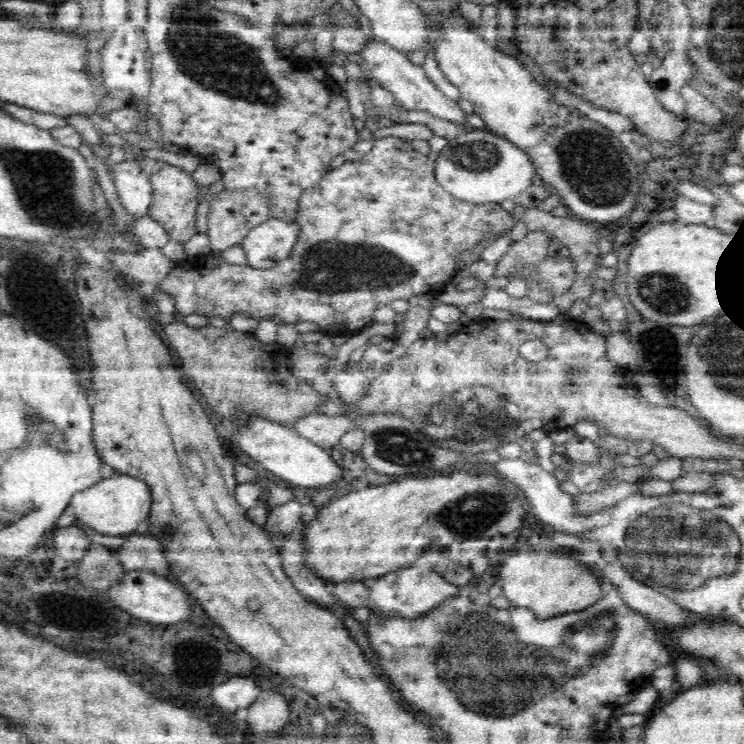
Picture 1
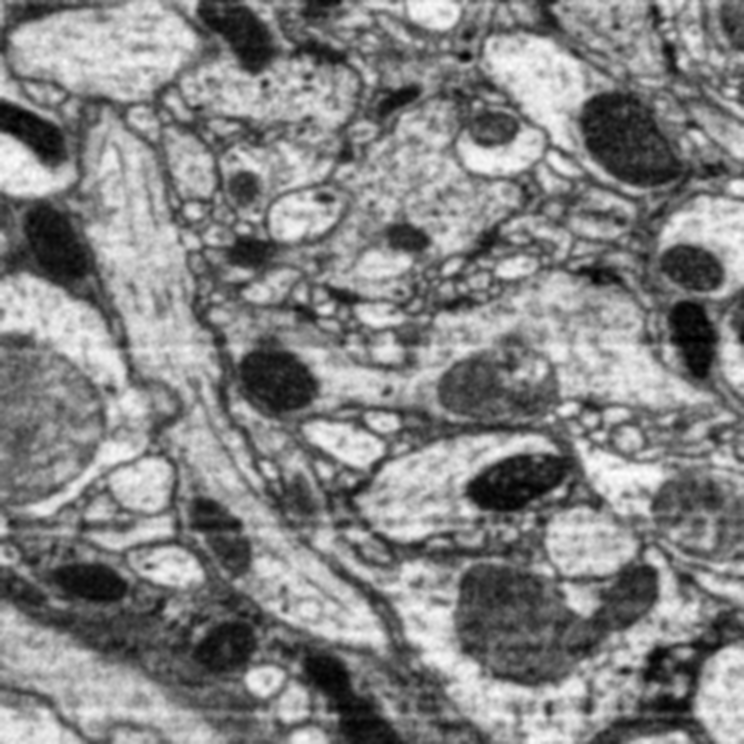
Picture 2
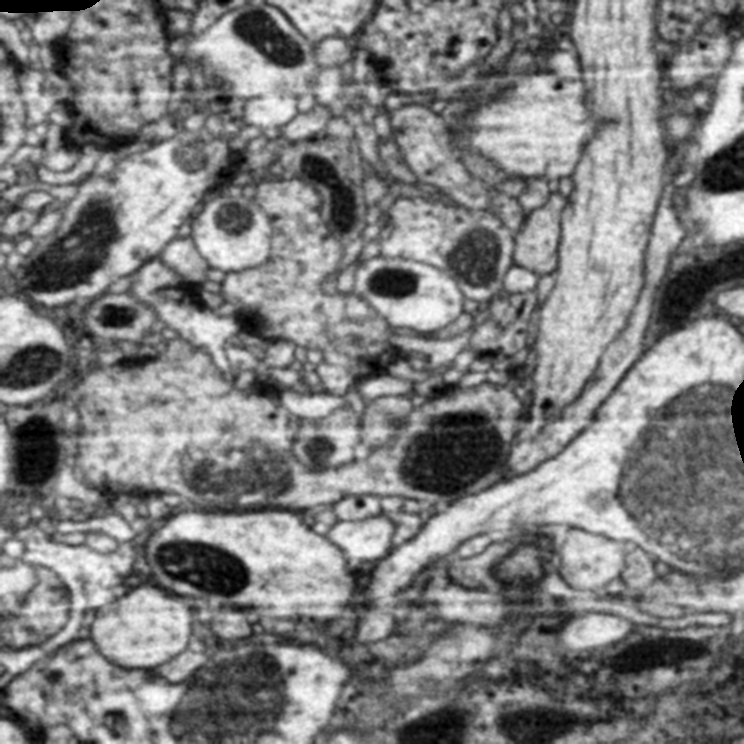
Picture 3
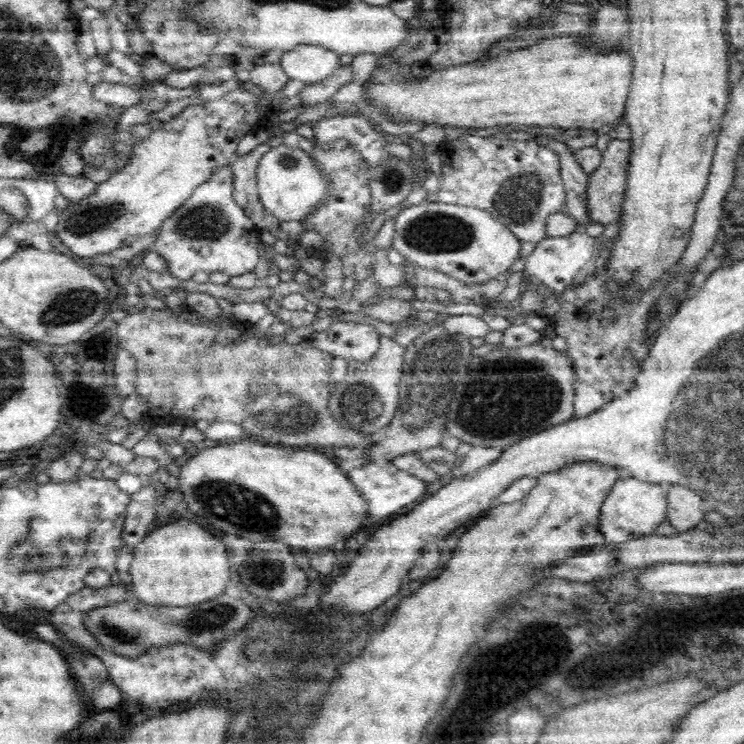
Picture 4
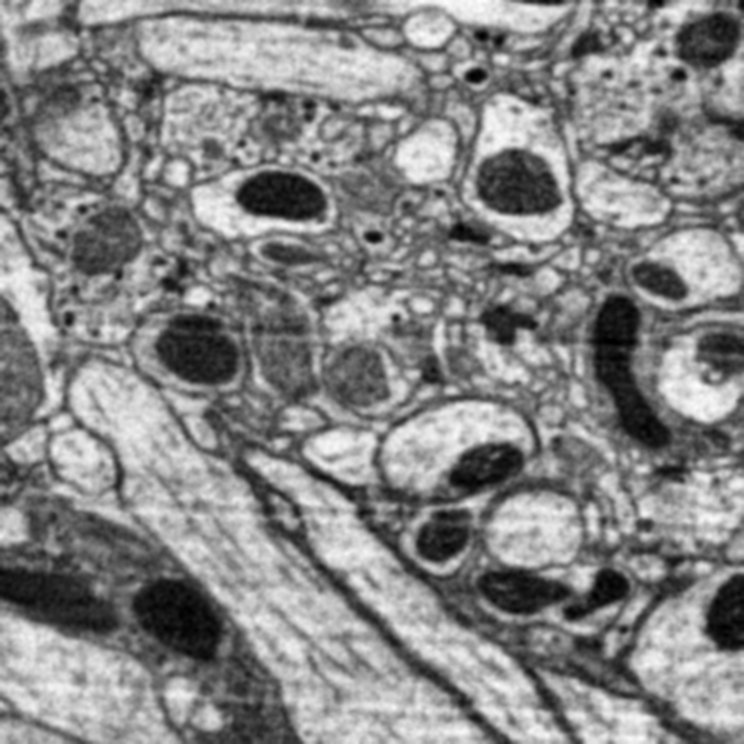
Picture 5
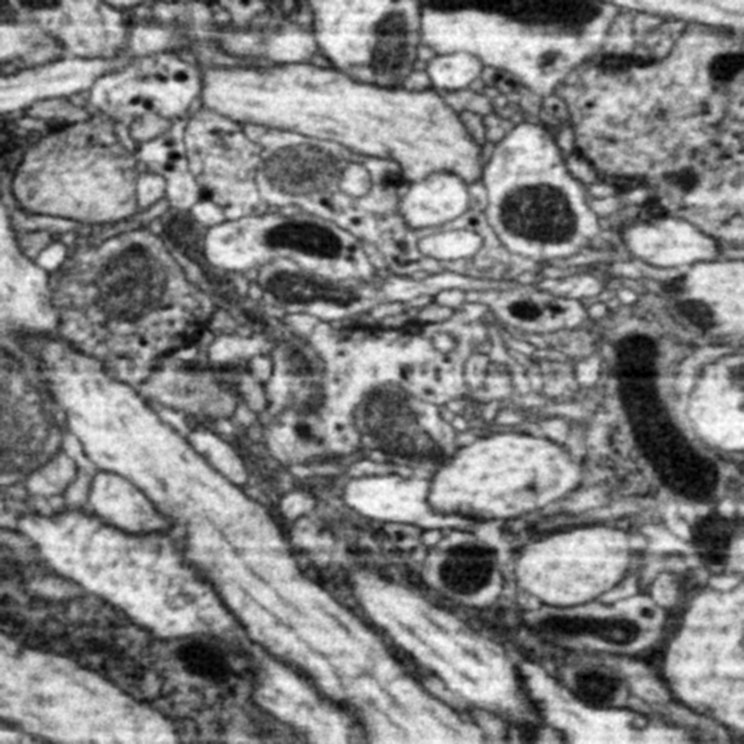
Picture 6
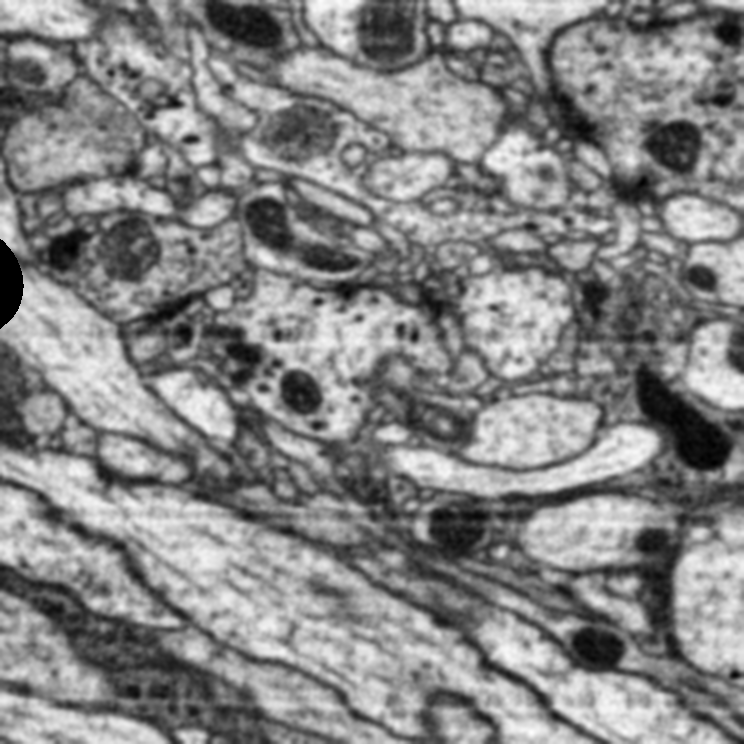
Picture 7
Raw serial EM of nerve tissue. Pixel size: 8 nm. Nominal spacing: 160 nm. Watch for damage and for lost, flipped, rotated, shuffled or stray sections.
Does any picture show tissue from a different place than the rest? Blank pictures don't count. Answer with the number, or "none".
none

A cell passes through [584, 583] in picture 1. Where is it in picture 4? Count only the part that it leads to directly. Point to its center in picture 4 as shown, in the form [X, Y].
[180, 564]

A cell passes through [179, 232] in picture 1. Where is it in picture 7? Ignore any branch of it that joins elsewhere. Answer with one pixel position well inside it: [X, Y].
[88, 135]

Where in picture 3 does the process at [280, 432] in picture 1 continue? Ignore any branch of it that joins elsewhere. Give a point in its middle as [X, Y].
[360, 539]

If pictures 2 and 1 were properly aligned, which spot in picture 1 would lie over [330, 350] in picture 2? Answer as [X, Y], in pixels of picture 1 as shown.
[299, 377]

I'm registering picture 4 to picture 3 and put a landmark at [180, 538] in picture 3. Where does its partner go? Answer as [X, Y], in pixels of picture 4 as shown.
[224, 480]

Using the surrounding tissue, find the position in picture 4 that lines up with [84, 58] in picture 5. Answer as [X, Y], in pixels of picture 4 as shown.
[641, 106]

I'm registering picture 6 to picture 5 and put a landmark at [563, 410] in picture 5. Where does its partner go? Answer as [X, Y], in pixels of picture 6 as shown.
[591, 443]

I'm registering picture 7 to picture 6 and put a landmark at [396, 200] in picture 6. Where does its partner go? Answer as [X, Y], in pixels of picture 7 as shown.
[396, 164]

